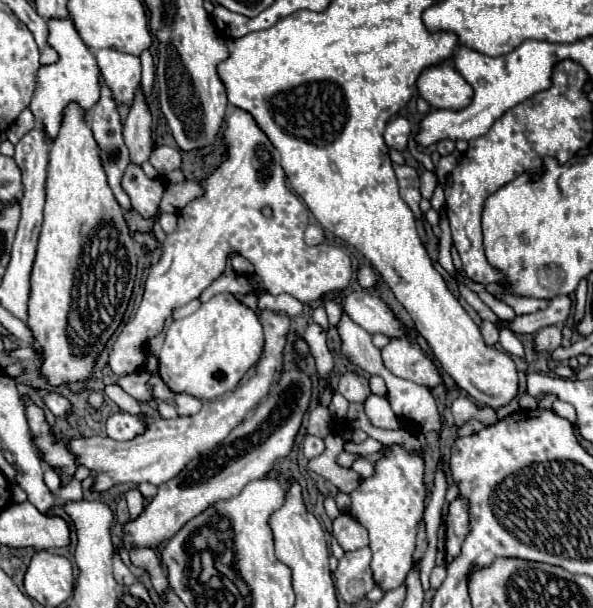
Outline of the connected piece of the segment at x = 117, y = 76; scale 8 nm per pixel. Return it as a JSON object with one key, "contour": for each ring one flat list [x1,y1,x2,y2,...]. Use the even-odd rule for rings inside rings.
{"contour":[[111,48,97,50,95,58,101,74,105,76,107,86,113,92,113,98,117,102,131,106,131,98,135,96,135,86,139,86,141,82,139,58]]}

